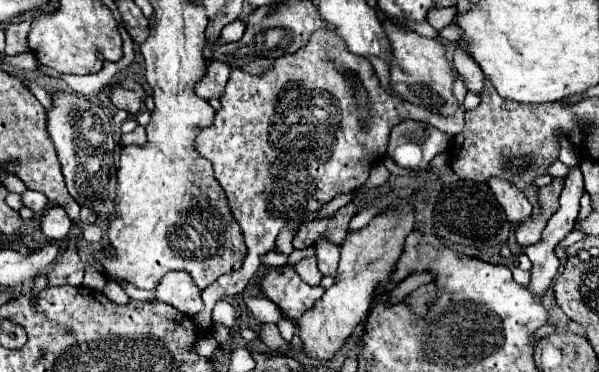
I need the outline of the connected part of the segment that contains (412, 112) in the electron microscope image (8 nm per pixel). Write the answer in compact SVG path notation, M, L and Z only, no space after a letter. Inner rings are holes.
M327 29L315 31L305 47L301 47L293 55L283 55L275 59L271 69L267 69L261 75L249 75L241 69L233 69L219 101L221 101L221 109L215 113L213 123L205 127L201 135L195 137L195 149L201 157L209 159L213 165L215 179L223 187L231 213L243 229L247 257L239 271L233 271L229 277L219 277L215 283L211 283L203 291L203 303L205 303L203 311L191 317L191 321L197 323L201 329L211 329L213 325L213 321L209 319L211 309L221 297L239 295L245 291L249 279L257 273L261 265L261 255L275 249L275 239L283 225L299 223L303 217L303 215L297 215L299 211L313 213L321 205L329 203L335 195L355 191L367 181L371 165L377 159L385 157L387 141L393 125L401 123L403 119L417 119L437 127L443 133L457 135L461 133L465 123L463 109L459 109L453 117L441 117L429 109L417 107L405 99L389 95L379 85L379 79L371 63L365 57L359 57L347 51L347 45L343 43L343 39L335 31L327 31ZM347 75L353 75L357 83L363 85L369 99L369 111L367 111L369 115L365 115L363 125L355 103L355 91L345 79Z

